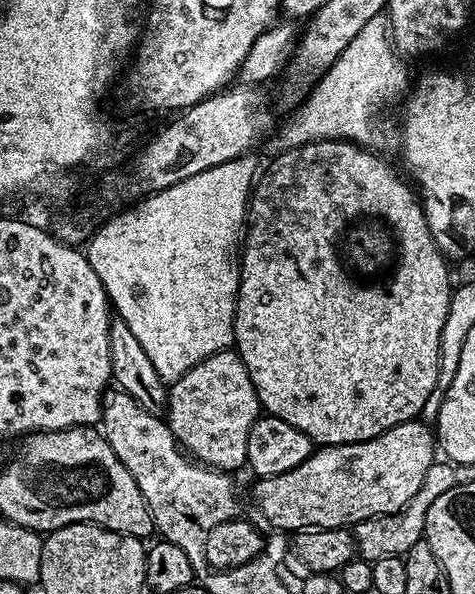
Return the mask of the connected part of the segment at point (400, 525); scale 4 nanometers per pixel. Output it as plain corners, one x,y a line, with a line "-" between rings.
435,463
427,471
423,479
423,487
415,491
409,504
404,505
397,513
389,513
386,517
372,517
352,526
351,532
357,543
358,554
370,563
383,559
387,555
396,557
404,555
411,547
415,547
417,541
422,540
427,523
427,511
431,511
431,503
435,503
439,495
451,491
451,487
455,484
457,481
454,466
449,463

